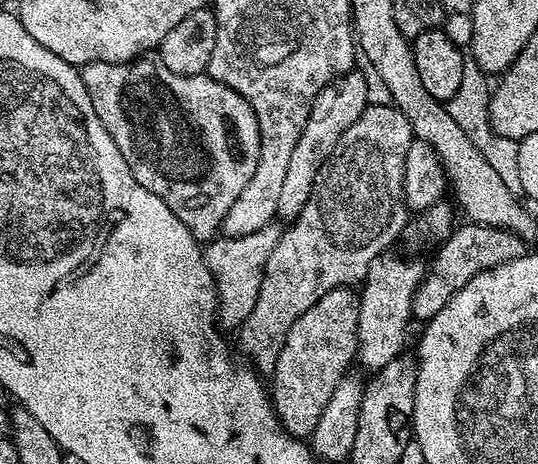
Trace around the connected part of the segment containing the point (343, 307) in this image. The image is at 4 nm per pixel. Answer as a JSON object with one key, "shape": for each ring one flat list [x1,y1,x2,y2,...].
{"shape":[[335,287,318,297,286,333,286,345,270,376,270,394,280,424,295,439,312,436,334,389,349,374,348,366,356,359,359,308,360,297,352,287]]}

